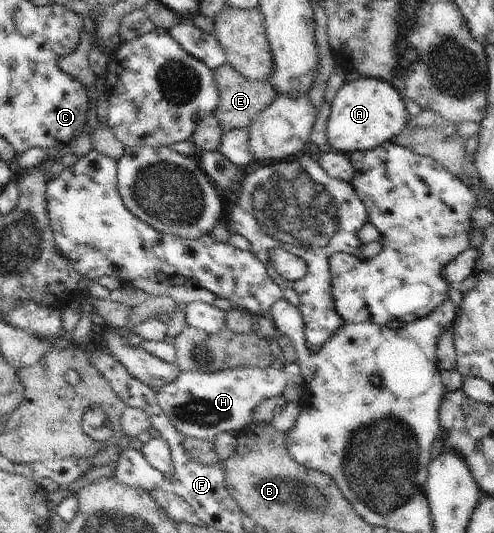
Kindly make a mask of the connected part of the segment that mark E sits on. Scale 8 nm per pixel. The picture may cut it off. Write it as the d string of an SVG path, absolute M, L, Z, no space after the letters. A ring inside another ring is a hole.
M227 64L216 68L213 71L213 78L215 78L219 89L219 106L215 108L213 114L224 132L243 127L249 128L253 124L253 120L276 97L276 90L271 86L268 79L251 82Z

